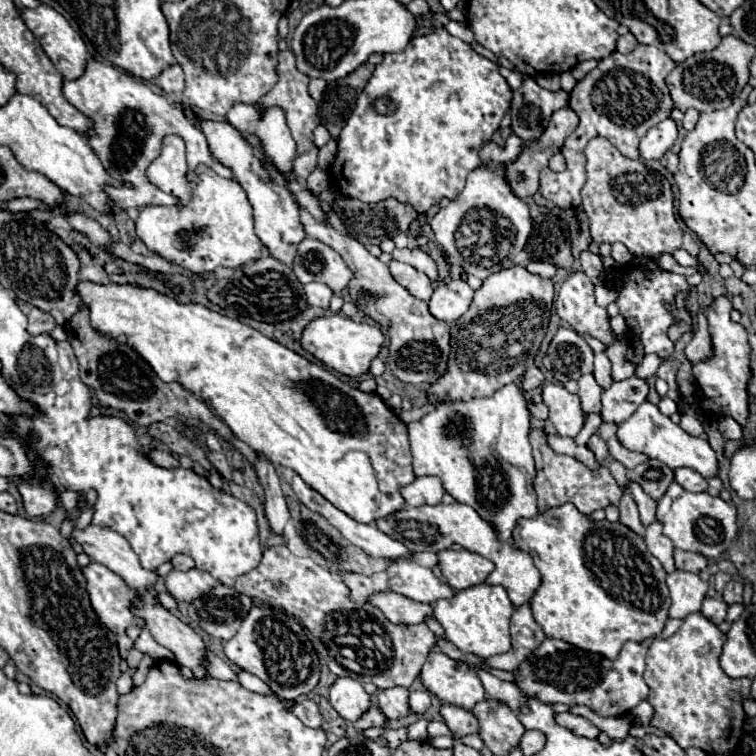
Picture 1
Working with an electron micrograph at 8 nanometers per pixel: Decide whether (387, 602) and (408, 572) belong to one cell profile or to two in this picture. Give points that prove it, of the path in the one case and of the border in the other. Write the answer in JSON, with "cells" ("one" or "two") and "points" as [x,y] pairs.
{"cells":"two","points":[[390,590],[394,591],[395,593],[404,595],[406,598],[412,599],[413,601],[418,601],[419,603],[432,604]]}

